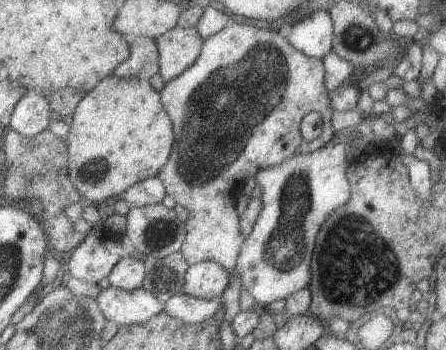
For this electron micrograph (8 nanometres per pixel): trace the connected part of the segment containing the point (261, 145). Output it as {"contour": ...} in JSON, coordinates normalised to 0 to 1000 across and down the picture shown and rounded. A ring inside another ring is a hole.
{"contour":[[[518,63],[504,83],[457,114],[457,140],[451,149],[448,166],[401,220],[372,234],[361,263],[370,311],[379,320],[388,343],[395,374],[395,406],[379,460],[368,471],[354,503],[368,514],[377,557],[388,563],[395,580],[415,591],[424,609],[417,691],[406,720],[410,720],[410,729],[428,757],[453,746],[478,743],[489,746],[518,777],[518,769],[534,757],[543,706],[549,700],[554,683],[543,657],[540,617],[536,617],[536,603],[531,603],[536,563],[540,563],[540,551],[549,546],[549,529],[554,529],[547,517],[554,517],[558,506],[572,509],[581,486],[630,471],[643,451],[655,451],[670,440],[704,434],[733,417],[749,397],[747,386],[751,386],[753,374],[744,334],[751,311],[740,280],[742,266],[731,246],[726,174],[709,163],[693,163],[686,151],[670,146],[641,106],[635,106],[621,89],[608,89],[599,80],[581,83],[581,77],[570,77],[567,71]],[[702,320],[715,320],[724,331],[726,377],[711,397],[693,403],[679,386],[677,346],[688,326]]]}

